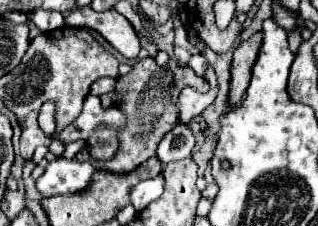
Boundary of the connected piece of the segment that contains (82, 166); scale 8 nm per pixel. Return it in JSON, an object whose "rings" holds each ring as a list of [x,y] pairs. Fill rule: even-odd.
{"rings":[[[57,157],[45,167],[45,173],[35,181],[37,191],[43,197],[53,197],[53,195],[69,195],[87,189],[91,175],[95,173],[95,167],[85,161],[77,159],[63,159]]]}

